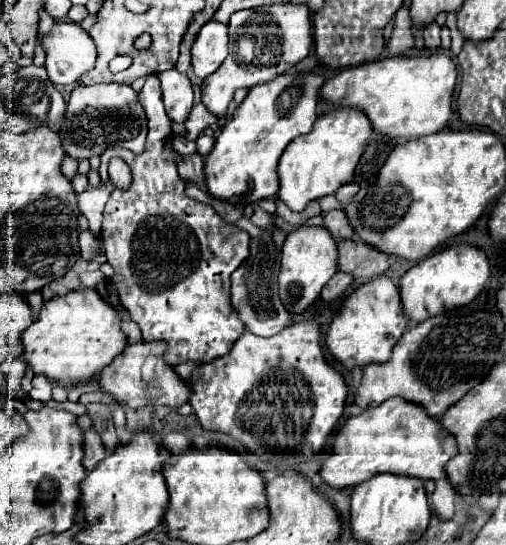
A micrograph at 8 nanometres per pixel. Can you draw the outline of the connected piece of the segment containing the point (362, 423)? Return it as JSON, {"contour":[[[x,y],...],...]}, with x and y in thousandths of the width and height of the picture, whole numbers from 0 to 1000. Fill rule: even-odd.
{"contour":[[[775,728],[747,747],[692,765],[660,806],[656,835],[636,850],[632,872],[660,897],[704,894],[747,868],[779,868],[826,879],[881,879],[877,853],[901,835],[901,809],[862,769],[842,761],[826,743]]]}

